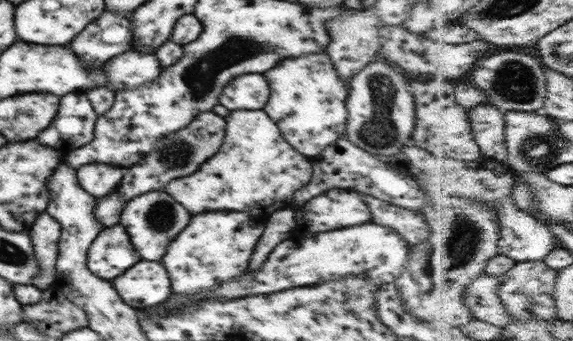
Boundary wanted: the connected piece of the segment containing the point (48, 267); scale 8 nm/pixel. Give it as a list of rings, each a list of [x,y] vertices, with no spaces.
[[[46,211],[36,217],[35,223],[27,231],[33,246],[33,252],[37,257],[39,270],[41,270],[37,277],[33,277],[31,284],[47,294],[54,290],[55,265],[61,232],[61,224]]]

